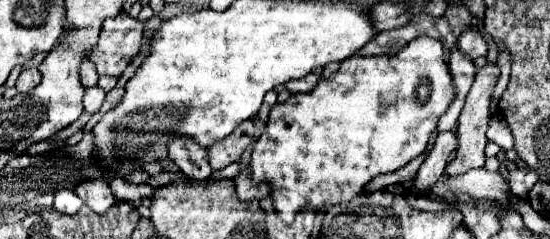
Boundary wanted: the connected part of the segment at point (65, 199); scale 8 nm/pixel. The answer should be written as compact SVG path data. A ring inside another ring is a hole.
M73 190L55 192L53 208L55 208L57 212L63 212L63 214L75 214L81 206L83 206L83 200L81 200Z

